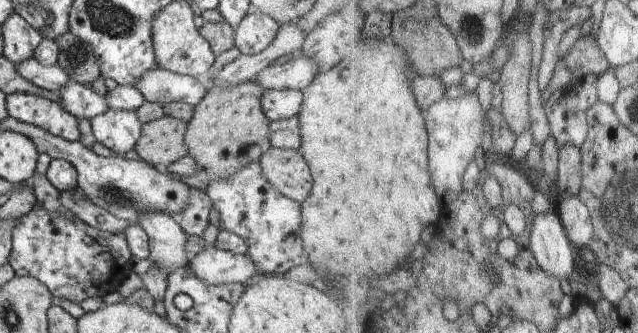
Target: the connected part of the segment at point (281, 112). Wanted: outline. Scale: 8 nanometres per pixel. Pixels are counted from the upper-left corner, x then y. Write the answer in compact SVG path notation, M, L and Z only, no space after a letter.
M269 89L261 95L261 108L270 122L288 119L299 114L303 98L303 90Z

